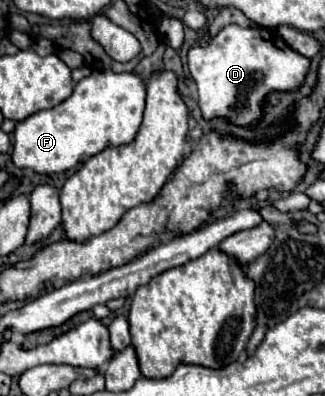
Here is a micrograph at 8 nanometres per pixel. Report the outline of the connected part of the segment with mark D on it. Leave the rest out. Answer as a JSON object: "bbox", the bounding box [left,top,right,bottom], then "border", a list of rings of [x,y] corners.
{"bbox":[189,26,309,124],"border":[[[225,26],[209,46],[191,46],[189,70],[199,90],[201,112],[207,120],[215,116],[229,118],[235,124],[257,124],[261,106],[269,90],[295,90],[305,80],[309,58],[291,50],[275,32],[267,28]]]}

